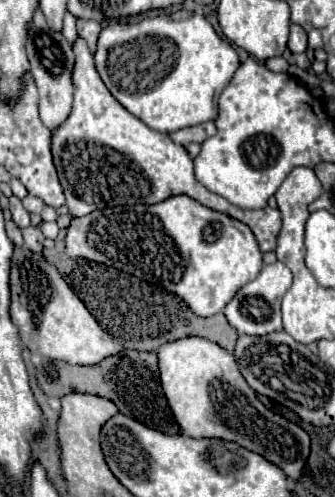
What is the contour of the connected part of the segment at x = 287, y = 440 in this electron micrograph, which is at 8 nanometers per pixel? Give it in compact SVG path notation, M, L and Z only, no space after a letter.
M186 337L158 349L158 367L168 405L184 435L238 443L280 467L286 477L300 479L310 455L308 433L258 401L256 393L240 375L232 353L202 337Z

